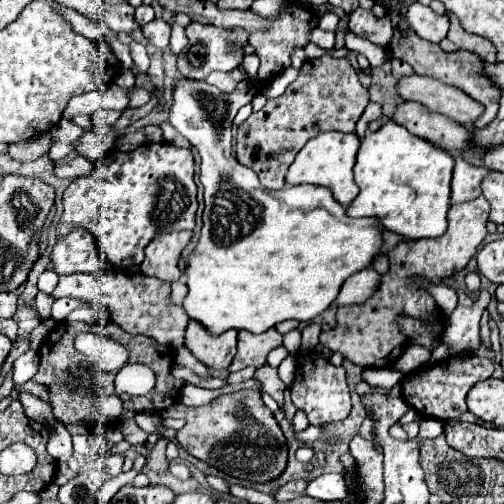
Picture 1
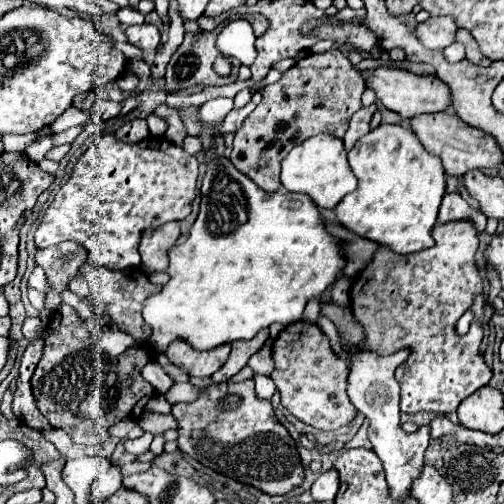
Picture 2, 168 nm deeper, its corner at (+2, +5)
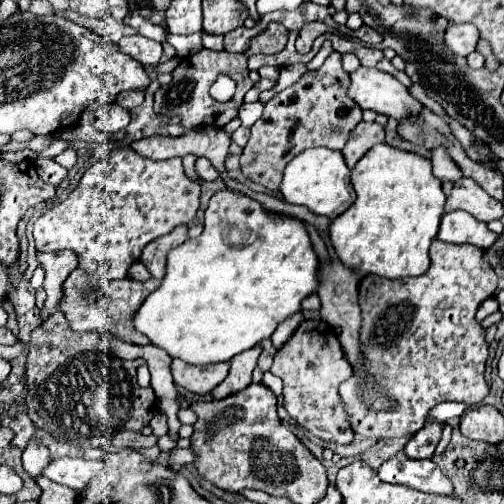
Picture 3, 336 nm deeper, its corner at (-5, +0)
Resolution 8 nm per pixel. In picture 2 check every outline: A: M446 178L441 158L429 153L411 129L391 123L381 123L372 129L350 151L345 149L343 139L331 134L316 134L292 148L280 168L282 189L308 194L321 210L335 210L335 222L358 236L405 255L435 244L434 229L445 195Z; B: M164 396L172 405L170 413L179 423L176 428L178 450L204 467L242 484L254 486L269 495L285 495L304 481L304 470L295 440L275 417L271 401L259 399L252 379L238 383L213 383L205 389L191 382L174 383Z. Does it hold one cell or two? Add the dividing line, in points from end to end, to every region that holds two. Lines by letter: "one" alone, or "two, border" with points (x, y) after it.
A: two, border (348, 151), (347, 163), (357, 180), (357, 185), (335, 206), (335, 209)
B: two, border (204, 389), (192, 400), (175, 402), (172, 405)

